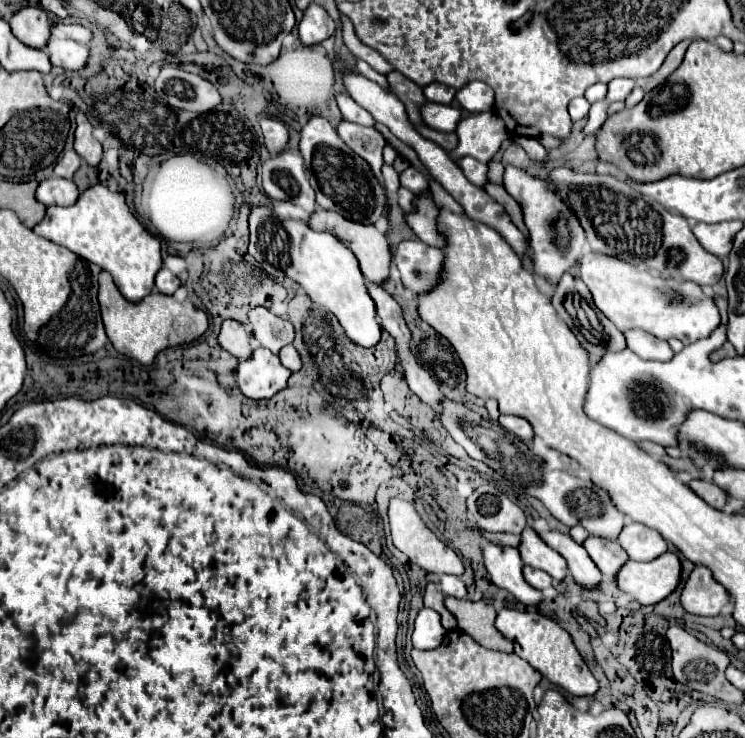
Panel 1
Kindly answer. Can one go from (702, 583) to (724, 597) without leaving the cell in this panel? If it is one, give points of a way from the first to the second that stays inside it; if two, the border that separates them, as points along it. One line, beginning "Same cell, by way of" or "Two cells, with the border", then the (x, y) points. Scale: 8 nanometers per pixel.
Same cell, by way of (714, 589)

